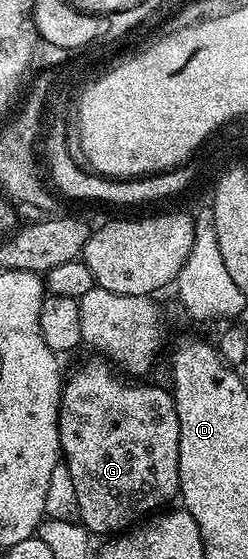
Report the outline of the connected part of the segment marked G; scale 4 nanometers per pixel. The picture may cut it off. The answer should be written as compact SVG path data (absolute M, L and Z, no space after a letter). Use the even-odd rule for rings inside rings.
M103 359L80 368L65 379L60 394L60 450L74 482L76 510L89 533L119 533L131 520L175 497L180 491L180 423L176 401L167 387L151 388L148 382L123 384Z

